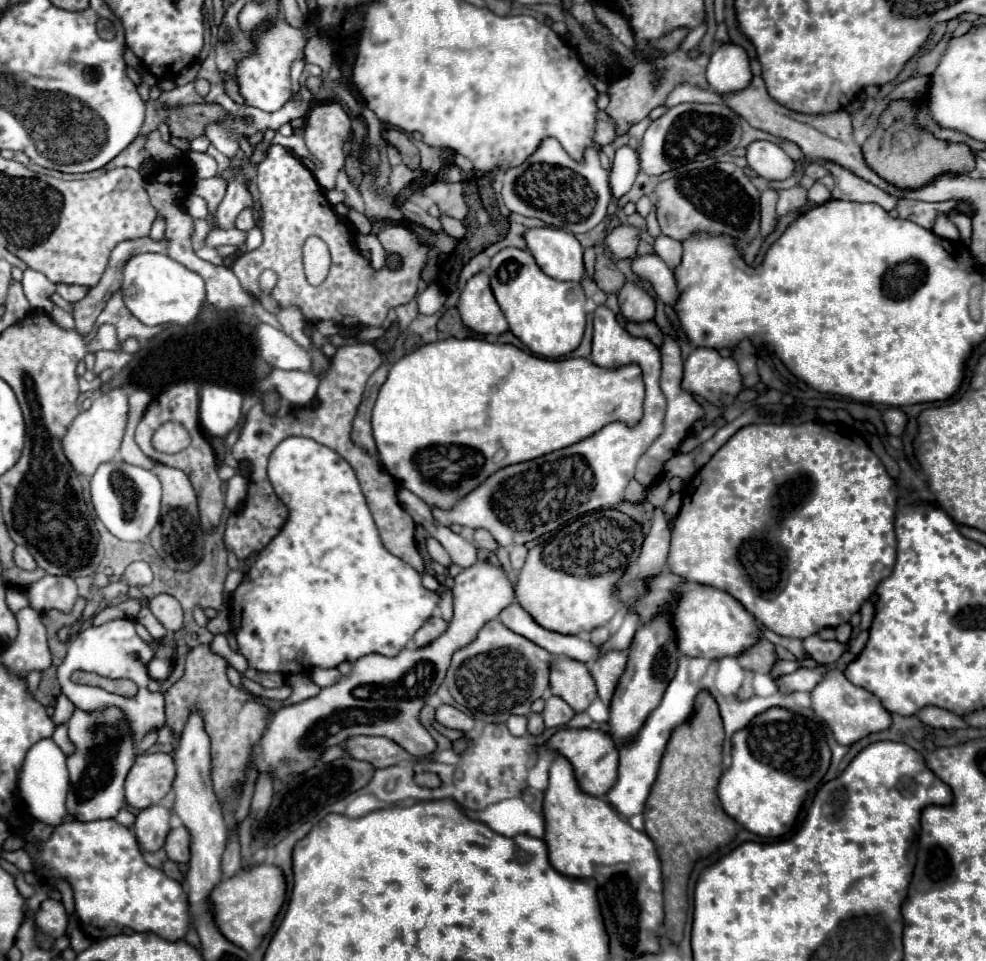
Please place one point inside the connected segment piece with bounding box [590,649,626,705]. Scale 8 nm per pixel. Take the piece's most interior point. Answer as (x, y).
(606, 670)

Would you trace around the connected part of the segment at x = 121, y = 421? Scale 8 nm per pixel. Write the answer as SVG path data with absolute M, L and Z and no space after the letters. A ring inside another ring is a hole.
M112 389L110 393L102 393L88 411L82 411L72 421L62 439L62 449L78 475L90 477L100 463L114 461L118 457L118 449L126 429L126 415L128 415L128 395L122 389Z

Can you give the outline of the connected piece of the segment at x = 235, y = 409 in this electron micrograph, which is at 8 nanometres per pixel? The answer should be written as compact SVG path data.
M224 385L200 387L200 423L208 435L226 437L242 415L242 393Z

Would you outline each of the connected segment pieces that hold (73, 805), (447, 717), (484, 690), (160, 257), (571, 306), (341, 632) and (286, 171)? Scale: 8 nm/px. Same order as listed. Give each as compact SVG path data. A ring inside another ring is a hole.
M106 707L92 713L76 709L68 721L68 739L74 745L74 753L68 755L68 813L78 821L116 817L124 805L124 779L138 755L128 719L118 707Z
M440 705L436 709L436 721L448 729L458 729L464 733L470 733L474 729L474 719L450 705Z
M498 619L488 621L472 643L452 655L446 685L454 701L482 723L504 723L512 713L528 715L532 703L548 689L548 665L552 655L522 635L504 627Z
M166 253L134 255L124 265L124 281L120 291L130 313L144 325L164 325L164 323L192 325L198 321L206 297L202 277L188 271L184 265L172 261Z
M502 249L500 253L496 253L492 257L490 267L486 269L486 273L490 275L490 285L494 291L494 297L510 325L510 331L534 353L546 359L558 359L564 357L568 353L572 353L584 335L584 327L586 327L586 311L584 311L584 289L580 283L576 281L558 281L552 279L548 275L542 273L542 269L536 265L534 257L524 251L524 249Z
M288 437L284 439L270 455L268 461L268 477L270 483L276 491L276 495L280 497L280 501L288 507L288 519L282 527L282 531L258 553L256 561L252 563L252 567L244 573L242 583L236 587L236 591L232 593L232 605L230 605L230 623L232 623L232 631L238 639L238 653L242 653L248 659L248 667L262 671L262 673L282 673L282 675L294 675L294 673L304 673L310 671L314 667L322 667L322 669L332 669L338 667L344 661L358 661L364 655L370 653L378 653L384 657L394 657L396 653L400 653L400 649L406 647L406 643L414 637L414 633L424 625L424 621L428 621L428 617L434 615L438 603L440 603L440 595L436 591L430 591L422 585L422 575L412 569L412 565L404 563L402 559L398 559L396 555L392 555L380 541L378 529L374 525L374 519L370 515L370 509L364 501L364 495L360 491L358 479L354 475L354 469L348 465L348 461L344 461L336 451L316 443L314 439L306 439L306 437Z
M282 145L270 147L268 157L258 165L256 183L260 185L264 243L258 249L240 255L230 267L246 293L260 299L262 289L258 277L262 271L272 269L278 275L278 283L270 295L280 307L294 305L310 323L334 321L342 327L380 327L386 319L386 311L416 297L420 271L424 269L430 251L428 245L420 243L416 233L404 225L385 224L378 237L382 239L388 255L400 255L400 265L374 269L358 251L352 227L334 213L314 175L288 149ZM310 235L326 241L332 255L330 273L318 287L308 285L302 267L302 245Z

